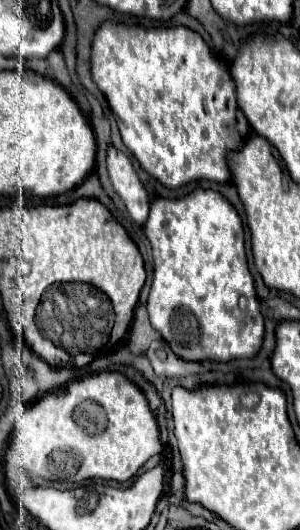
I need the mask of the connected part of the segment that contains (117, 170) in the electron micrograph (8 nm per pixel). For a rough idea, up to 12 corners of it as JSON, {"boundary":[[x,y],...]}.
{"boundary":[[107,147],[107,171],[131,219],[143,225],[149,197],[125,153]]}

